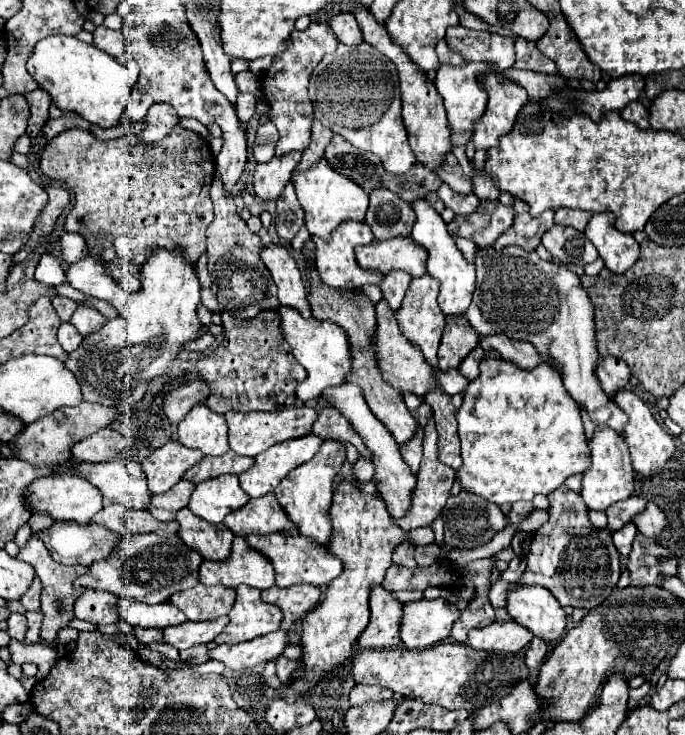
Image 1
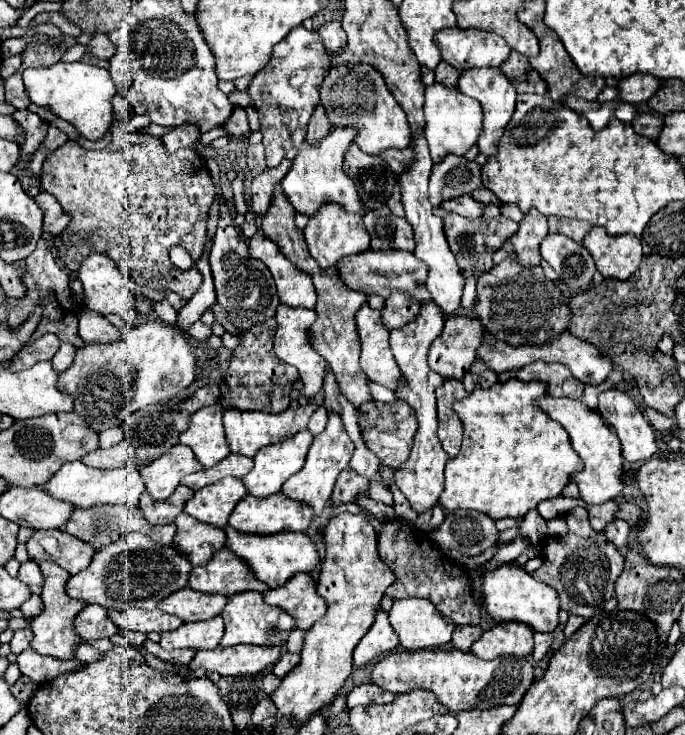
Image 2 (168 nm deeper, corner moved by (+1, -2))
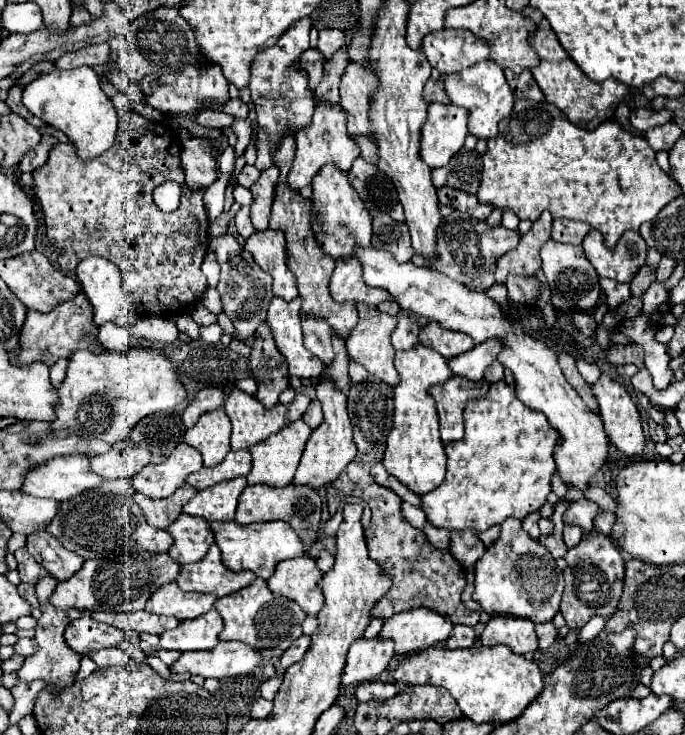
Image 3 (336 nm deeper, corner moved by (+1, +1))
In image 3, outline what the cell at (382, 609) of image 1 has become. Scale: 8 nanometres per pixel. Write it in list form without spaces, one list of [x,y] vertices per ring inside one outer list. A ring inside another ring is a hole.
[[[360,639],[350,645],[346,665],[342,669],[342,687],[356,687],[358,683],[376,679],[394,657],[392,641]]]

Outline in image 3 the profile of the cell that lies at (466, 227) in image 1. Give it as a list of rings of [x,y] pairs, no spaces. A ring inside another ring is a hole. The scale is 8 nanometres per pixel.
[[[452,211],[448,217],[442,219],[438,231],[436,231],[436,255],[438,259],[424,259],[422,255],[414,253],[412,263],[420,267],[434,267],[440,273],[452,277],[454,281],[460,281],[462,285],[468,285],[472,291],[486,291],[488,287],[494,285],[494,271],[496,271],[496,261],[504,253],[512,251],[520,241],[518,231],[510,231],[502,225],[490,227],[482,221],[472,219],[470,215],[462,211]]]

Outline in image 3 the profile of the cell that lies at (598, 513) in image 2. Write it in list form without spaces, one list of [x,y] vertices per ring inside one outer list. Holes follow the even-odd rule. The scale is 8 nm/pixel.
[[[578,499],[572,501],[564,511],[564,523],[566,525],[578,525],[582,531],[590,531],[594,527],[594,517],[598,513],[598,505],[590,499]]]

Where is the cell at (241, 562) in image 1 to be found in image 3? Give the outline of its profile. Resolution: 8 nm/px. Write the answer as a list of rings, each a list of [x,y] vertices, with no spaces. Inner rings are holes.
[[[212,545],[204,559],[182,565],[182,571],[176,579],[180,589],[184,591],[198,591],[198,593],[212,593],[216,597],[224,597],[228,593],[234,593],[236,589],[242,589],[244,585],[250,585],[254,581],[252,571],[230,571],[220,561],[220,549]]]

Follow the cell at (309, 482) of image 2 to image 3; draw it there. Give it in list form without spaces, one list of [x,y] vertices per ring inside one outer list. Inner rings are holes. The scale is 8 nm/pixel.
[[[322,375],[318,379],[316,397],[322,403],[324,421],[320,427],[316,427],[312,431],[292,483],[294,485],[312,485],[314,489],[320,489],[320,485],[328,485],[330,481],[334,481],[340,475],[340,471],[356,457],[356,445],[352,439],[352,425],[350,425],[350,417],[346,411],[346,395],[340,389],[336,389],[334,379],[330,375]]]

